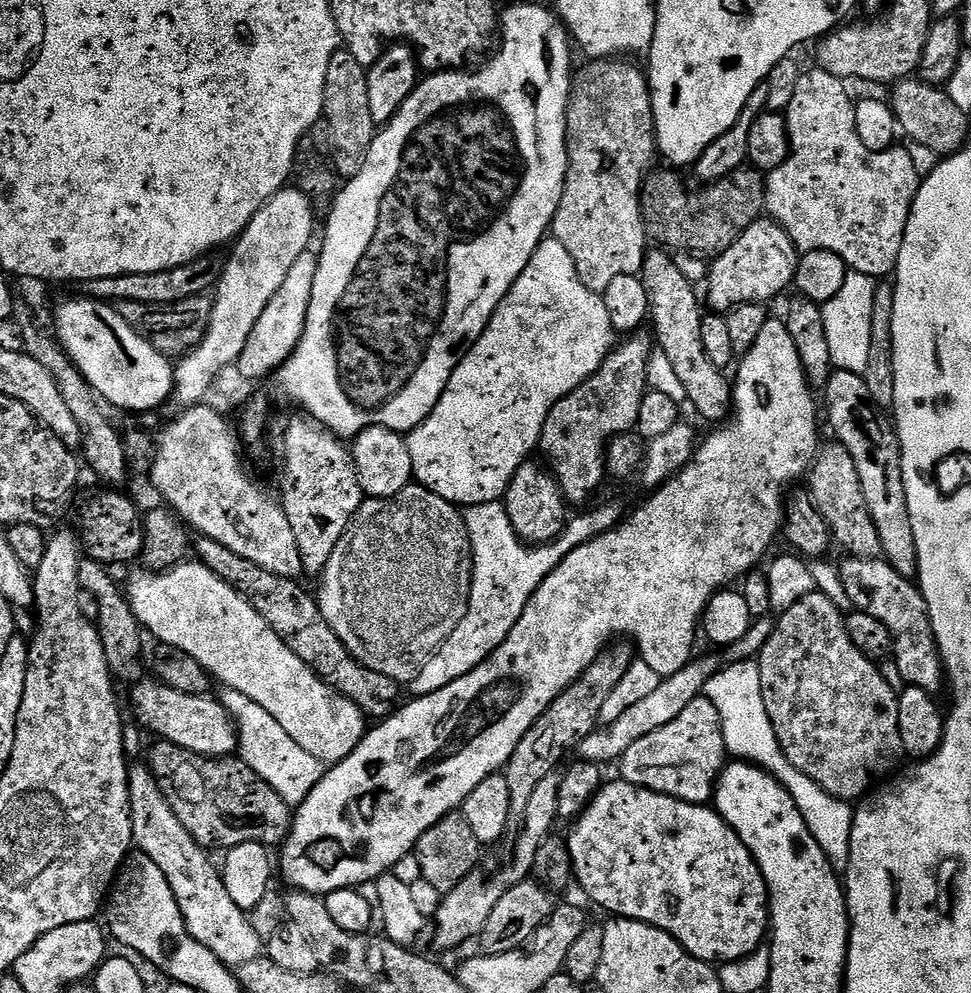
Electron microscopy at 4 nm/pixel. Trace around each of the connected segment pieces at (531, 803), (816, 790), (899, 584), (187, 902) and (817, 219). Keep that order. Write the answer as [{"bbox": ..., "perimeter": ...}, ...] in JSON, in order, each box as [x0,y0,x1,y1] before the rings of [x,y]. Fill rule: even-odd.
[{"bbox":[434,771,561,950],"perimeter":[[[559,771],[546,774],[546,777],[538,782],[533,795],[526,804],[526,810],[521,815],[522,832],[516,840],[508,866],[498,871],[492,878],[488,878],[482,870],[475,870],[460,881],[452,891],[443,895],[436,915],[438,930],[434,936],[434,944],[438,949],[450,950],[470,939],[472,941],[477,939],[485,929],[486,921],[490,918],[491,911],[494,910],[494,906],[498,904],[502,895],[531,875],[538,848],[549,838],[555,829],[553,828],[554,822],[557,823],[559,819],[557,810],[560,786],[561,773]]]},{"bbox":[703,659,853,870],"perimeter":[[[755,659],[737,660],[727,666],[729,668],[721,667],[712,675],[710,682],[706,682],[703,691],[703,695],[707,696],[710,702],[714,702],[714,710],[718,710],[720,715],[725,749],[731,755],[732,752],[736,755],[733,757],[749,764],[756,764],[760,768],[765,768],[767,772],[771,772],[784,785],[784,788],[790,794],[790,798],[794,798],[794,802],[798,806],[798,810],[802,814],[810,834],[814,834],[818,846],[822,846],[822,850],[829,862],[832,863],[833,868],[837,870],[847,869],[848,859],[850,858],[850,830],[852,829],[853,805],[826,794],[826,790],[822,790],[822,786],[818,786],[810,778],[806,778],[806,774],[799,772],[784,757],[784,752],[780,748],[778,741],[776,741],[774,726],[770,726],[770,714],[766,714],[766,702],[762,702],[762,678],[760,677],[759,663]]]},{"bbox":[838,556,946,694],"perimeter":[[[853,556],[844,558],[842,562],[839,561],[838,567],[842,585],[850,596],[852,608],[857,612],[874,614],[874,618],[878,618],[878,622],[885,623],[886,630],[890,630],[892,635],[892,656],[895,664],[898,666],[898,670],[902,674],[905,685],[921,688],[933,694],[939,693],[940,683],[942,685],[945,683],[946,673],[944,664],[940,661],[940,651],[934,638],[928,607],[919,587],[909,577],[898,574],[898,570],[891,568],[887,560],[883,558],[871,560],[870,558]]]},{"bbox":[128,762,262,966],"perimeter":[[[140,762],[140,764],[133,763],[131,765],[128,774],[128,805],[132,815],[132,839],[135,847],[146,853],[158,865],[158,870],[162,870],[162,874],[166,874],[166,882],[170,882],[170,890],[174,890],[178,910],[182,910],[186,930],[190,930],[193,938],[202,942],[202,946],[206,946],[223,964],[229,966],[239,966],[261,956],[262,936],[256,933],[255,926],[248,921],[249,913],[234,906],[230,894],[226,894],[221,869],[217,865],[215,868],[208,861],[209,853],[197,844],[195,838],[186,830],[186,826],[182,826],[182,822],[178,822],[174,810],[166,802],[155,778],[148,771],[147,763]]]},{"bbox":[764,70,922,278],"perimeter":[[[823,70],[805,71],[794,90],[794,98],[786,110],[790,151],[784,164],[769,171],[764,186],[764,207],[767,215],[790,234],[801,253],[833,251],[854,272],[873,278],[888,278],[896,271],[902,238],[906,234],[912,203],[922,178],[914,170],[913,159],[903,146],[881,152],[868,150],[855,129],[853,98],[848,97],[849,85],[839,76]]]}]

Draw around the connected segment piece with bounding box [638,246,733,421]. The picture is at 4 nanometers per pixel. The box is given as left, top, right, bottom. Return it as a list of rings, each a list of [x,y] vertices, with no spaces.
[[[656,246],[645,251],[644,264],[640,267],[639,278],[646,286],[646,298],[648,299],[648,315],[650,317],[651,335],[654,337],[655,347],[662,354],[666,354],[666,359],[670,361],[670,366],[674,369],[674,374],[682,382],[683,388],[686,390],[686,401],[704,420],[720,420],[732,411],[732,384],[728,380],[725,373],[718,366],[714,366],[714,362],[710,362],[709,356],[706,354],[706,345],[702,342],[702,318],[705,313],[700,309],[700,304],[696,301],[696,292],[693,281],[686,278],[686,274],[682,274],[682,270],[678,270],[676,261],[671,251],[665,250],[663,247]]]

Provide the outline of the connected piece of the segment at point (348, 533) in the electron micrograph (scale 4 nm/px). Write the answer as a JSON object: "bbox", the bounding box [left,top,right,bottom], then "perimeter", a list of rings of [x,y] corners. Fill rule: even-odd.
{"bbox":[318,482,472,685],"perimeter":[[[415,482],[407,484],[403,490],[393,496],[365,499],[356,511],[356,517],[346,526],[342,538],[338,538],[338,546],[334,546],[328,553],[328,560],[324,564],[324,573],[318,577],[318,584],[320,584],[318,603],[322,614],[326,618],[326,622],[330,622],[334,634],[338,634],[338,638],[344,643],[348,653],[358,662],[362,662],[362,666],[366,666],[378,674],[386,674],[386,678],[394,678],[397,684],[411,685],[426,661],[444,645],[446,638],[450,638],[450,634],[454,634],[454,630],[458,626],[458,622],[462,622],[470,602],[472,547],[461,509],[457,505],[451,504],[446,498],[434,494],[429,488],[423,488],[422,485]]]}

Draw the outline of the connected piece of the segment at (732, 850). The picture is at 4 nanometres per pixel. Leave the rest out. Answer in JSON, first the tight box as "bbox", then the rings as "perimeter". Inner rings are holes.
{"bbox":[566,778,770,966],"perimeter":[[[619,778],[613,779],[613,784],[605,783],[597,792],[596,797],[588,803],[581,816],[577,816],[571,825],[572,833],[566,836],[569,856],[572,859],[572,874],[575,883],[584,887],[584,892],[596,904],[601,904],[606,911],[612,912],[613,917],[625,920],[641,920],[666,934],[670,934],[694,958],[704,960],[713,966],[729,964],[735,960],[746,958],[750,953],[765,943],[770,932],[770,909],[768,907],[768,887],[762,878],[762,870],[754,862],[750,850],[734,834],[734,830],[722,817],[715,807],[708,804],[691,804],[682,802],[673,796],[661,792],[652,792],[649,788],[639,788],[636,784],[627,784]]]}

